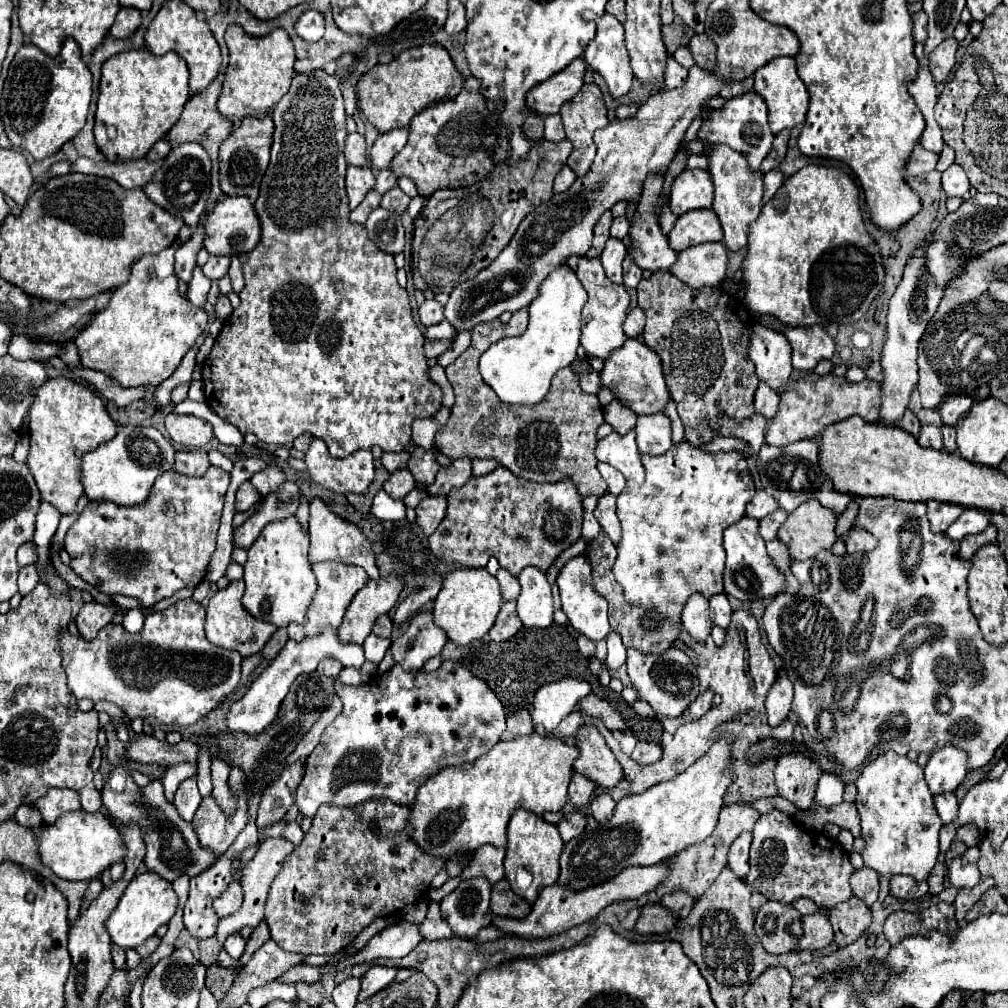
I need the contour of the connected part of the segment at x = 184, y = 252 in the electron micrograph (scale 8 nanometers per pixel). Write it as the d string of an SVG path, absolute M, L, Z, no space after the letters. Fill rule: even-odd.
M206 212L202 214L198 226L194 228L192 238L190 238L188 242L180 244L180 248L176 250L176 266L174 266L174 268L176 268L176 276L178 276L180 280L184 280L184 282L190 280L192 268L196 266L196 254L200 252L200 248L202 248L202 244L204 244L204 234L206 234L206 232L204 232L204 224L202 224L204 216L206 216Z

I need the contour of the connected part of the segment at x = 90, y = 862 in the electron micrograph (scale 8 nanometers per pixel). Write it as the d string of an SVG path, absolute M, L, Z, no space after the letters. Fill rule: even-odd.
M68 812L56 820L52 826L44 826L38 838L40 844L40 858L42 862L64 880L92 880L100 876L106 868L110 868L116 862L124 862L126 858L126 846L122 834L116 830L116 826L110 824L108 818L104 818L102 812Z

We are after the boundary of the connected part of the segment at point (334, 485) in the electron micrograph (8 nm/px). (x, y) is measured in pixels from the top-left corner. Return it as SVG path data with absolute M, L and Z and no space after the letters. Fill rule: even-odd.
M320 438L312 440L304 462L310 478L336 494L362 494L374 478L370 450L356 452L348 458L338 460L328 454L328 448Z

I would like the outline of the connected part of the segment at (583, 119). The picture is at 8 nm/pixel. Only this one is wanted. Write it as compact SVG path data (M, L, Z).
M584 84L582 90L580 90L568 104L564 104L564 108L560 110L560 116L562 116L562 120L564 120L566 138L568 138L568 140L572 142L572 146L574 146L574 150L572 150L572 154L570 154L570 158L568 158L568 166L576 172L578 178L580 178L580 176L586 176L586 172L588 172L590 166L592 166L592 160L594 160L594 154L596 154L596 146L594 146L592 136L594 136L594 132L596 132L598 128L604 128L604 126L608 124L606 114L608 114L608 110L606 110L606 106L604 106L602 92L600 92L600 88L598 88L596 84Z

